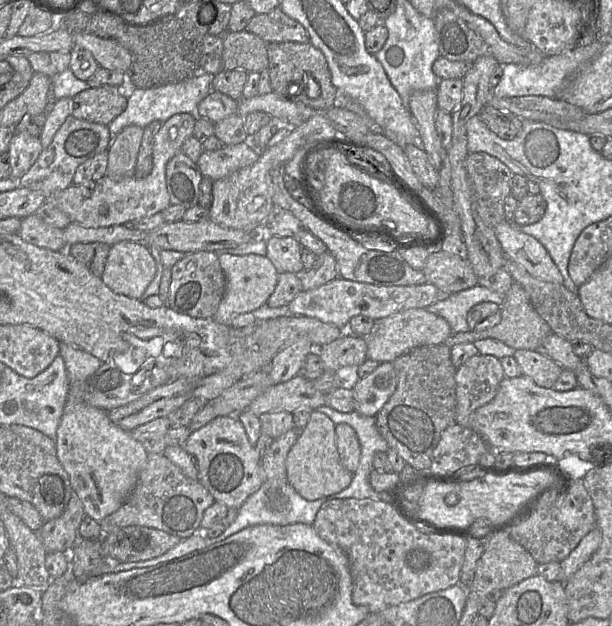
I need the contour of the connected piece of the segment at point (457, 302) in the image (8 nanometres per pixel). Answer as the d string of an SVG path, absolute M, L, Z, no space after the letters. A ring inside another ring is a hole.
M479 284L472 288L450 294L446 299L432 303L426 310L445 319L452 333L469 332L467 314L469 310L483 302L503 305L505 295L491 291Z

